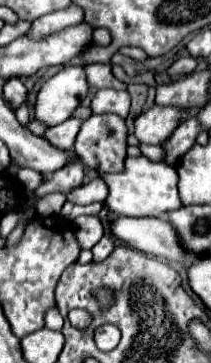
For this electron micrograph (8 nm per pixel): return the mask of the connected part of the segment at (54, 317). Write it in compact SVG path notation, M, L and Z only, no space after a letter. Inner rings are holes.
M57 308L49 310L49 314L45 316L45 326L47 326L49 330L61 330L61 328L63 328L63 318L61 318L61 314L57 312Z

